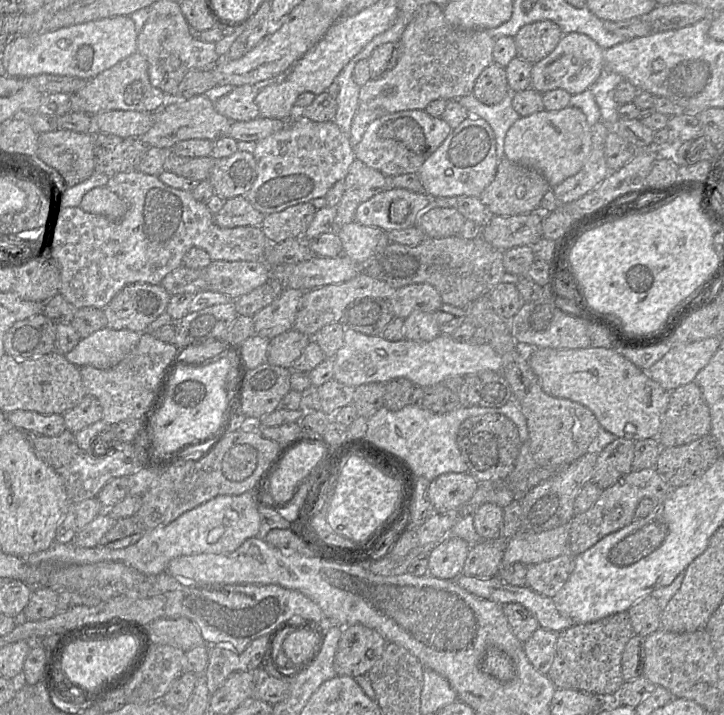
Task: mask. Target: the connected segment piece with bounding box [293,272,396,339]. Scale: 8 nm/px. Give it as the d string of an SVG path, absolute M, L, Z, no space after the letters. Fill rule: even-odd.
M361 272L348 281L305 291L297 311L293 329L313 339L314 335L325 325L332 322L339 322L345 308L354 300L363 297L374 297L387 300L394 294L395 290L395 288L387 283Z

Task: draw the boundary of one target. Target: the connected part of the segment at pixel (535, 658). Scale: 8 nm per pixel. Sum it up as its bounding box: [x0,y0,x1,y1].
[523,627,558,675]

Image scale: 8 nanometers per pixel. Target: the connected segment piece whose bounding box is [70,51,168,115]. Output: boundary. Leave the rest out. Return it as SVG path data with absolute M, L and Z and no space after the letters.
M136 51L115 66L87 80L82 89L70 94L70 112L83 112L90 115L117 110L156 112L167 102L168 96L150 83L148 63Z

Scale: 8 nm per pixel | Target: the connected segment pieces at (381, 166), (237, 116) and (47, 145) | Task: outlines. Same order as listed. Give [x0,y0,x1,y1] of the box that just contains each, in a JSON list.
[[354,110,452,176],[214,84,259,121],[36,129,95,185]]

